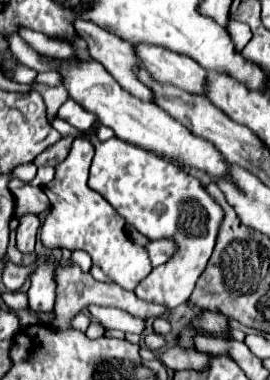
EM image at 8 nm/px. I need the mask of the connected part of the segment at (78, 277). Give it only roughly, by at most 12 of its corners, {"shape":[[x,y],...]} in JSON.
{"shape":[[55,263],[53,329],[69,329],[89,305],[129,307],[141,319],[167,309],[79,265]]}

